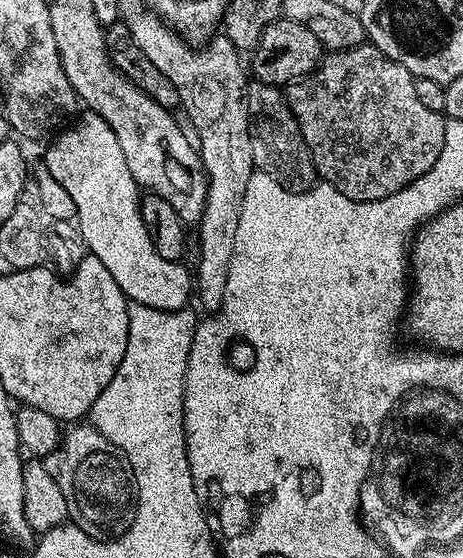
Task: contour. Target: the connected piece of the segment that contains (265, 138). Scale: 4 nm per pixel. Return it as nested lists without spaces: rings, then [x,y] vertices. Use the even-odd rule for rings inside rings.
[[[254,81],[249,84],[246,100],[250,110],[250,136],[255,168],[277,179],[283,187],[295,191],[305,191],[315,186],[314,158],[300,133],[300,125],[292,109],[286,104],[285,94],[270,83]]]

